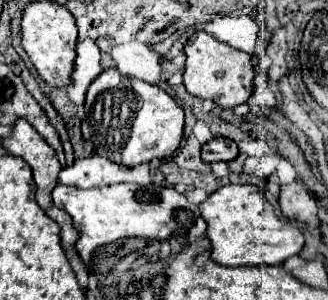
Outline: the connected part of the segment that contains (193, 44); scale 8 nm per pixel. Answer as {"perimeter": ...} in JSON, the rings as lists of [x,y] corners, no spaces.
{"perimeter":[[[196,31],[184,45],[186,63],[184,63],[184,87],[190,95],[200,99],[210,99],[220,107],[236,107],[246,103],[254,91],[254,65],[250,55],[236,51],[226,43],[220,43],[204,31]]]}

